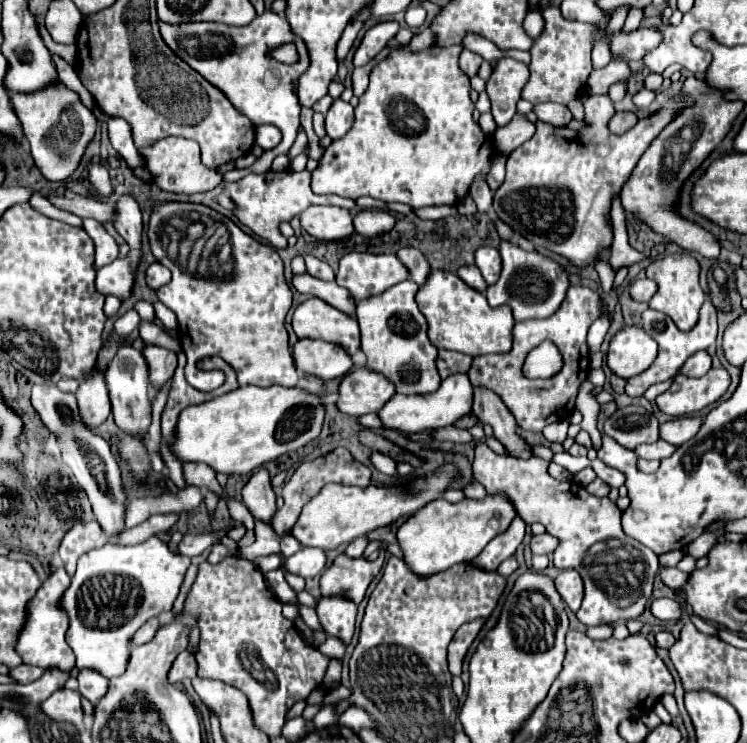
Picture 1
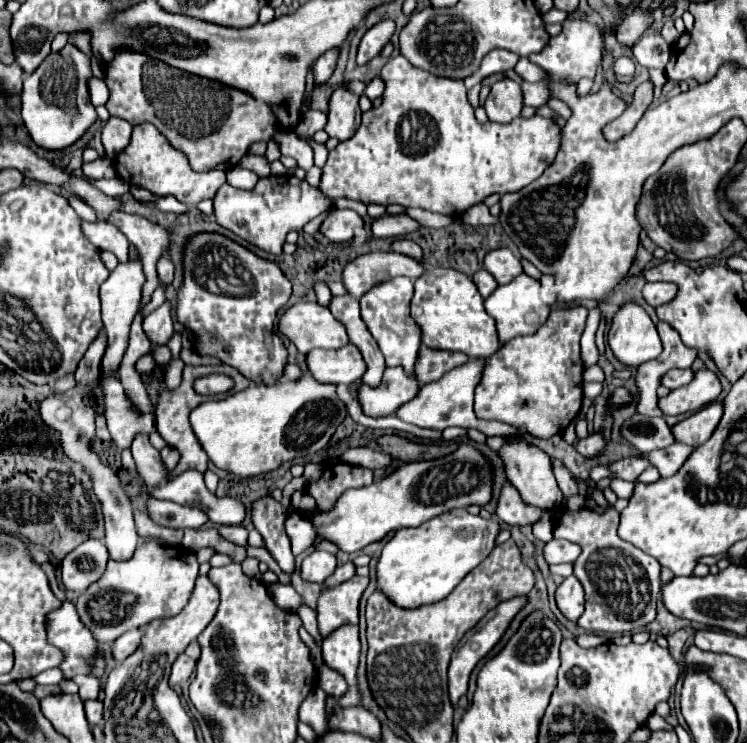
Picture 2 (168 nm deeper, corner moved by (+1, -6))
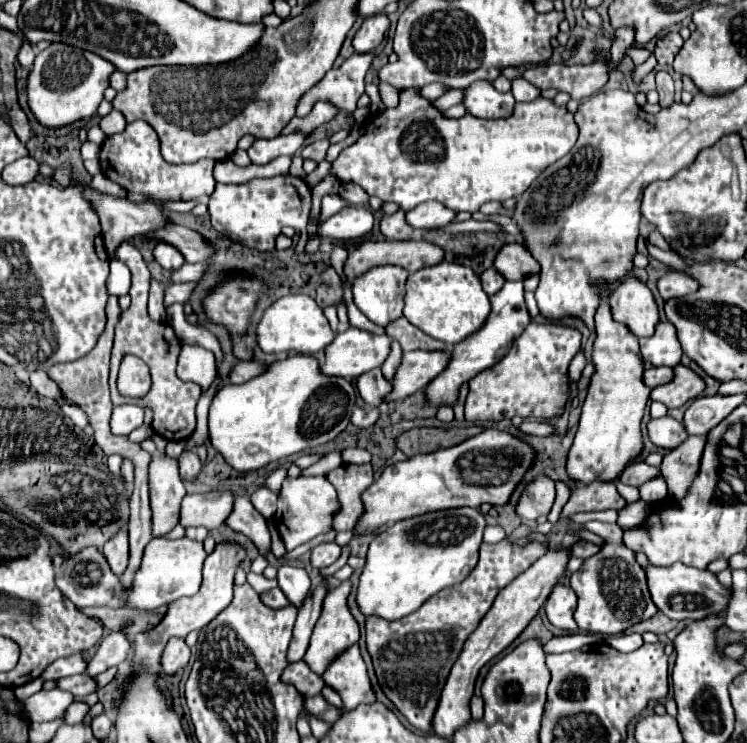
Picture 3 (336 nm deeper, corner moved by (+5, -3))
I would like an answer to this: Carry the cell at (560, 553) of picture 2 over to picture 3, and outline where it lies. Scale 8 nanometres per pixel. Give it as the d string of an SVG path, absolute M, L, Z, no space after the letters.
M578 541L576 545L572 545L572 555L582 557L582 559L596 555L598 551L600 551L600 545L594 545L594 543L588 543L588 541Z

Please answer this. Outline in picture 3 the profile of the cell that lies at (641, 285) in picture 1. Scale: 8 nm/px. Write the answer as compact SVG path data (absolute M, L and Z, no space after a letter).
M666 273L660 281L658 281L658 291L662 295L662 299L672 299L672 297L684 297L694 293L696 289L700 289L700 283L694 277L688 277L686 273Z

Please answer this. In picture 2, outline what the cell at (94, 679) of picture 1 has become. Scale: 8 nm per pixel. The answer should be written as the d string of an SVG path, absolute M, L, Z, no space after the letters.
M98 698L84 700L84 708L86 708L86 718L90 724L98 724L102 720L102 702Z

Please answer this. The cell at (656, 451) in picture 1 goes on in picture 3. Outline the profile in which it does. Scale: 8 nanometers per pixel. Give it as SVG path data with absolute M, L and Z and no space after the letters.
M688 437L682 445L668 451L664 455L664 461L660 465L662 477L668 483L668 493L676 499L684 497L688 493L688 485L692 485L698 469L700 469L700 457L704 451L706 437Z

